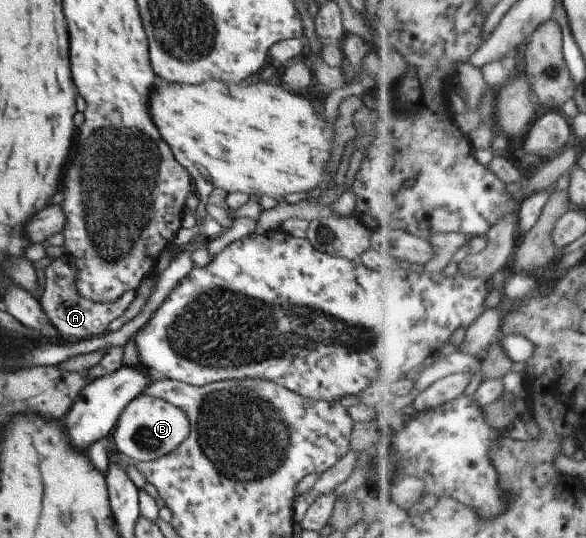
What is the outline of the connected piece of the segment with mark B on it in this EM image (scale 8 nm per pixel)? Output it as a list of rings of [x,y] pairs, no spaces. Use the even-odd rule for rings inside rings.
[[[139,394],[126,405],[119,419],[116,419],[110,434],[111,447],[123,459],[132,459],[138,466],[144,467],[146,463],[166,456],[179,447],[188,438],[190,429],[189,420],[180,409],[166,401]]]

